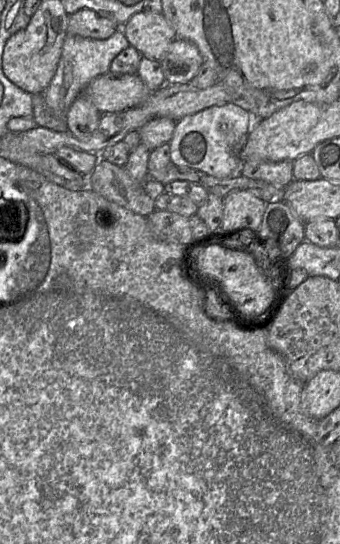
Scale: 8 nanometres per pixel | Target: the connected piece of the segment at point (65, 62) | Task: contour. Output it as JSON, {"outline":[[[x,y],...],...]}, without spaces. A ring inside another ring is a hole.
{"outline":[[[118,28],[114,34],[107,39],[67,35],[63,43],[57,70],[48,88],[43,93],[45,103],[50,111],[58,117],[66,117],[66,113],[71,104],[82,94],[90,81],[108,72],[112,60],[129,46],[130,43],[121,28]]]}

